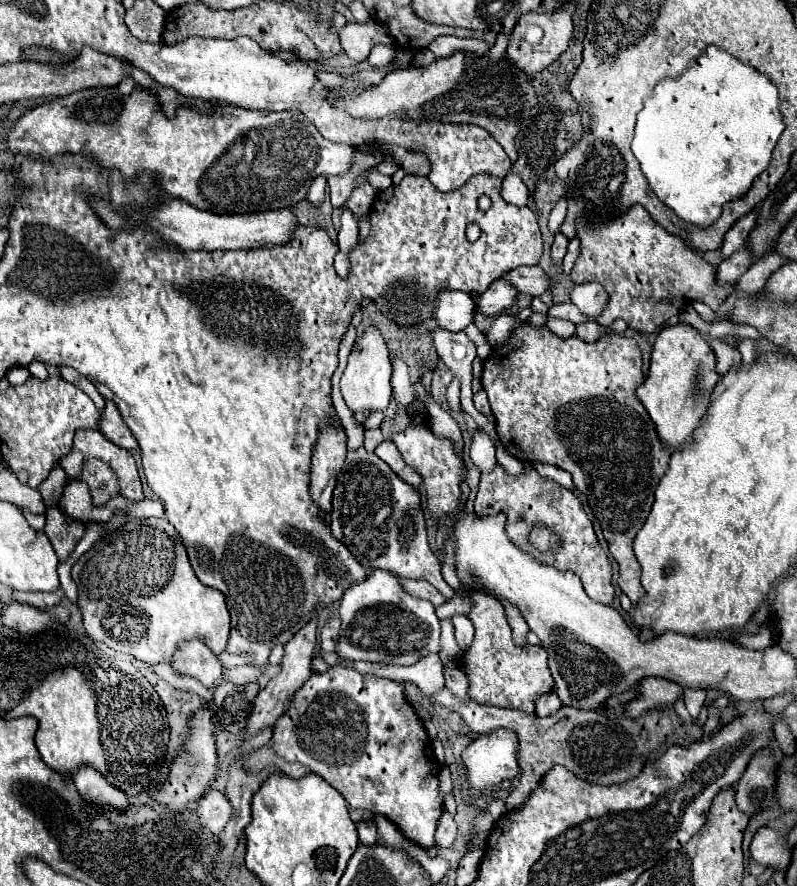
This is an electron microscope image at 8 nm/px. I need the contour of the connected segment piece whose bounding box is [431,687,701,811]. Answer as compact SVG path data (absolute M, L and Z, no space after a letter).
M447 687L433 693L431 703L435 707L447 707L459 713L469 725L469 729L475 731L477 735L493 733L499 729L509 729L517 733L519 737L517 761L519 761L521 777L517 787L511 791L511 795L505 801L507 811L519 811L537 789L541 777L553 765L563 765L569 771L573 771L579 779L597 785L619 785L637 777L643 769L643 759L649 755L649 729L651 729L651 753L659 751L661 745L669 741L681 743L681 739L687 735L701 739L701 727L693 723L693 727L685 731L679 721L679 715L673 709L647 711L639 719L629 719L629 717L615 719L597 711L577 711L573 707L561 707L555 715L541 719L541 717L529 717L515 709L497 709L497 707L479 705L473 699L459 699Z

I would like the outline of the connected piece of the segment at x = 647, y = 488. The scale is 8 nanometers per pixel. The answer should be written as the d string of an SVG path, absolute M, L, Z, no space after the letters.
M515 321L509 341L493 347L491 357L485 359L483 367L481 385L489 395L501 443L521 461L549 463L573 475L575 489L585 495L591 511L597 511L597 521L609 545L609 553L619 565L617 585L631 603L637 603L645 591L639 583L639 565L633 557L631 543L651 511L655 487L669 463L669 453L661 447L653 421L635 395L635 389L643 381L643 361L637 341L607 333L595 343L585 343L577 335L561 339L545 325L537 327L529 321Z

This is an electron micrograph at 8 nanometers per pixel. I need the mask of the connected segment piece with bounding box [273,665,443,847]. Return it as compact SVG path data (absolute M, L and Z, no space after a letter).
M345 665L331 667L327 673L313 673L301 691L295 693L287 713L279 717L273 729L273 749L279 757L289 757L291 763L299 761L321 775L353 809L365 809L373 817L387 817L405 839L419 847L435 845L433 835L443 813L437 781L439 767L427 731L415 717L399 683L377 675L361 675Z

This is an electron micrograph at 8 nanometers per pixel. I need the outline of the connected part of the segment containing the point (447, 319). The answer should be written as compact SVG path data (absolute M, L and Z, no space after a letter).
M445 289L435 295L435 309L433 319L439 323L441 329L447 331L461 331L473 321L475 301L469 293Z

